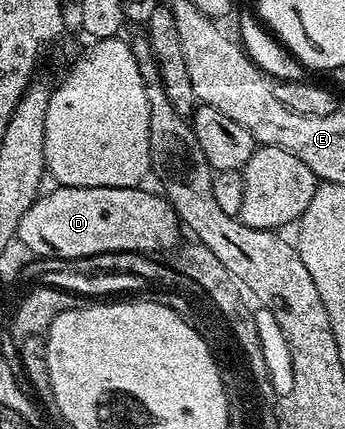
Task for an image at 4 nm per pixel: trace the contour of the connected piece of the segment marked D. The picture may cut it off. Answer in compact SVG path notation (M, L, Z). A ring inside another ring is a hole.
M57 185L56 190L41 193L34 204L30 204L30 208L26 208L26 216L22 216L22 220L16 229L16 238L26 249L29 255L39 256L41 258L85 258L86 256L94 256L101 254L107 250L138 250L141 252L160 252L156 250L175 251L176 247L181 245L180 230L182 231L182 223L176 214L175 208L168 203L168 199L159 193L151 194L145 188L137 188L135 186L123 186L122 188L114 188L113 186L61 186Z

